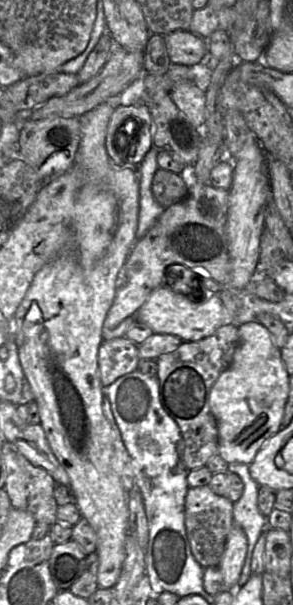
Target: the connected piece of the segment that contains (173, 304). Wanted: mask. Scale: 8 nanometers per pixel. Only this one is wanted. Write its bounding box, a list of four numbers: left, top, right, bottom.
[136,285,224,341]

